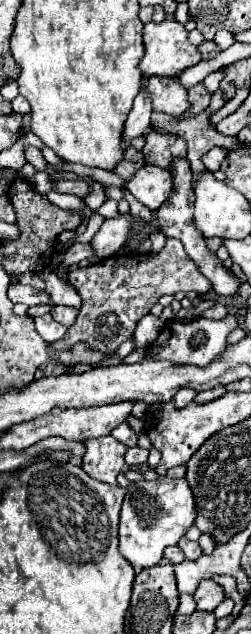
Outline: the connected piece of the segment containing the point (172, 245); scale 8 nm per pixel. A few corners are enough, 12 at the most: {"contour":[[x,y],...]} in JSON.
{"contour":[[176,238],[70,270],[74,326],[50,344],[112,354],[160,296],[212,288]]}

